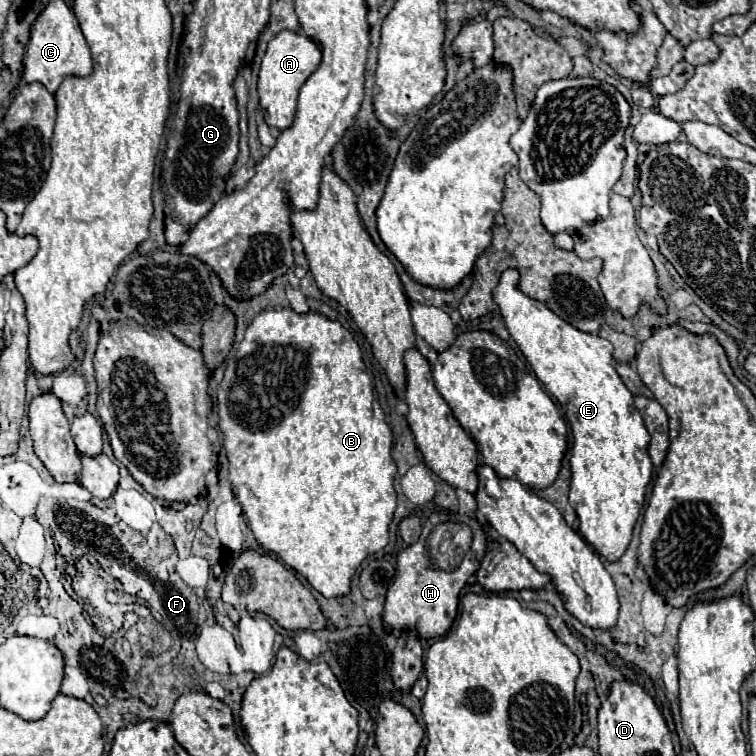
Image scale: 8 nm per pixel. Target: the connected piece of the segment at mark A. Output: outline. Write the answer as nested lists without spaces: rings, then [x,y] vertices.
[[[284,30],[270,40],[258,74],[258,100],[268,126],[286,130],[294,124],[298,92],[306,82],[306,78],[318,68],[320,60],[322,60],[320,46],[304,34]]]

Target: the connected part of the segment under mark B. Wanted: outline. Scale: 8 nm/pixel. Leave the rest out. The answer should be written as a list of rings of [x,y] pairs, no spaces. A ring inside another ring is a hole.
[[[292,308],[282,310],[264,310],[260,312],[248,326],[244,340],[240,342],[234,358],[228,362],[224,380],[218,390],[218,428],[224,436],[224,448],[228,454],[228,480],[234,486],[234,494],[242,504],[244,518],[254,532],[260,548],[268,554],[274,554],[280,562],[302,574],[312,588],[316,588],[324,598],[346,596],[350,592],[350,582],[356,568],[368,554],[382,550],[388,544],[388,530],[392,524],[392,516],[396,510],[396,492],[394,492],[394,476],[396,464],[392,460],[392,432],[386,424],[385,415],[372,392],[372,380],[366,374],[366,366],[362,362],[360,348],[346,328],[338,322],[330,322],[320,314],[308,312],[306,316],[296,314]]]

